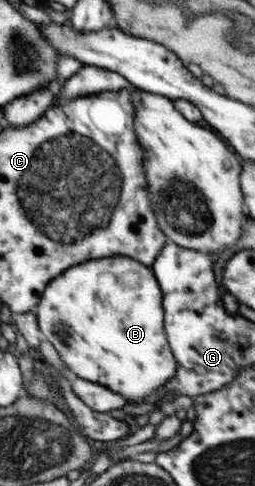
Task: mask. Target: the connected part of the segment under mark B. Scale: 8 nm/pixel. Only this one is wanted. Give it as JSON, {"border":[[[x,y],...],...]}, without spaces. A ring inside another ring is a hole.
{"border":[[[113,256],[113,258],[101,258],[101,260],[91,260],[91,262],[83,262],[79,266],[71,266],[67,270],[63,271],[57,278],[54,278],[43,291],[40,296],[39,304],[35,308],[35,314],[37,322],[41,332],[45,334],[48,342],[51,342],[55,347],[55,350],[59,353],[61,360],[65,363],[65,366],[77,374],[78,378],[83,378],[88,382],[99,384],[106,387],[108,390],[115,392],[115,394],[123,396],[130,404],[141,404],[144,401],[148,401],[149,396],[155,395],[163,386],[166,386],[168,382],[172,382],[175,377],[177,368],[177,361],[174,354],[171,353],[171,347],[167,342],[165,336],[165,330],[163,330],[163,304],[161,304],[162,290],[153,276],[153,272],[139,264],[137,260],[129,258],[128,256]]]}

